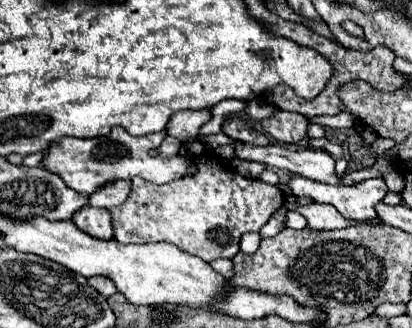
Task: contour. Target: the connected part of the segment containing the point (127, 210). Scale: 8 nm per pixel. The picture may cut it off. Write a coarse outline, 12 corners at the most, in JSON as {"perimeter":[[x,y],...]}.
{"perimeter":[[216,156],[170,184],[132,178],[122,244],[234,258],[284,204]]}

